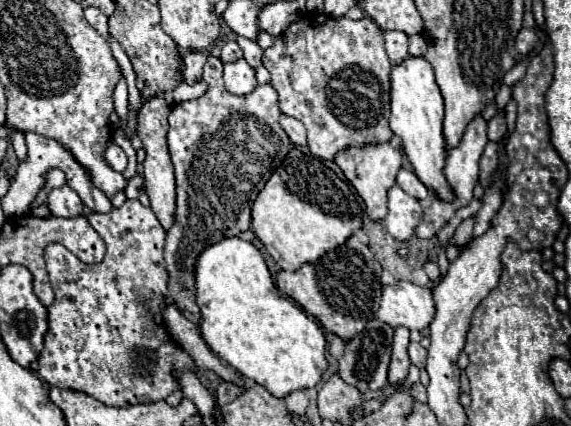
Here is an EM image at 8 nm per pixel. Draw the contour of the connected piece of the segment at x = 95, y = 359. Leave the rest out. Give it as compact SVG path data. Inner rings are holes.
M127 199L121 207L113 207L109 213L101 215L101 213L89 213L85 215L87 219L93 219L93 229L99 233L99 237L105 241L107 245L107 253L103 257L101 263L89 265L89 263L81 263L81 259L77 255L73 255L69 249L65 249L59 243L53 243L45 249L45 261L47 261L47 273L49 273L49 281L55 293L55 301L47 307L47 321L49 321L49 329L45 333L45 349L39 355L39 377L49 383L51 387L65 387L65 389L75 389L75 391L83 391L95 399L99 399L105 405L113 405L113 407L127 407L127 405L137 405L137 403L153 403L153 401L161 401L167 399L173 391L181 389L179 381L177 381L177 373L183 371L197 371L193 359L189 357L187 351L183 351L177 343L173 343L167 325L163 321L163 309L165 305L173 305L173 299L169 297L169 289L167 289L167 281L169 281L169 273L165 271L165 259L163 259L163 245L165 245L165 229L161 227L161 223L157 221L157 217L153 215L153 211L149 207L143 207L137 199Z

